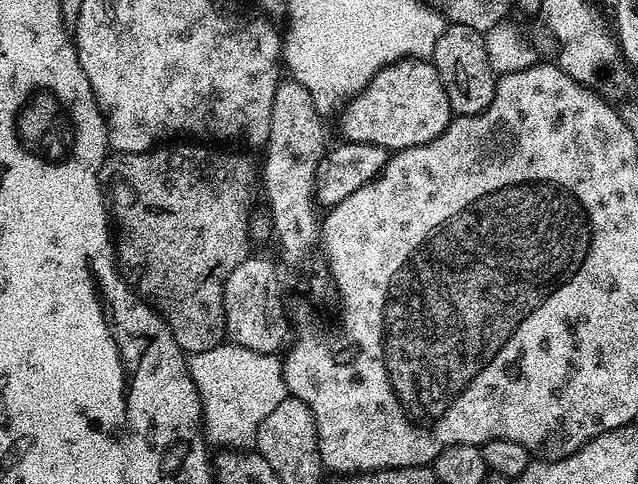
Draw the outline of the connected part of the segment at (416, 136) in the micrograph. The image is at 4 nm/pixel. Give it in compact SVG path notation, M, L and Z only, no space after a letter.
M411 57L401 58L394 65L386 66L380 72L376 72L372 81L360 93L349 99L348 105L342 112L341 137L345 141L376 144L383 146L388 152L412 148L436 140L436 136L440 136L440 132L448 128L452 117L448 92L444 92L444 84L440 84L440 76L436 72L433 61Z

